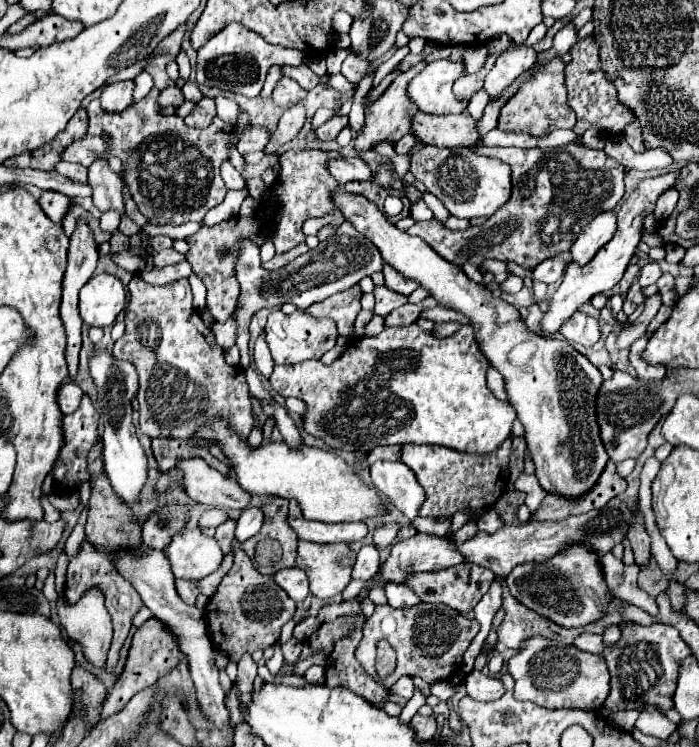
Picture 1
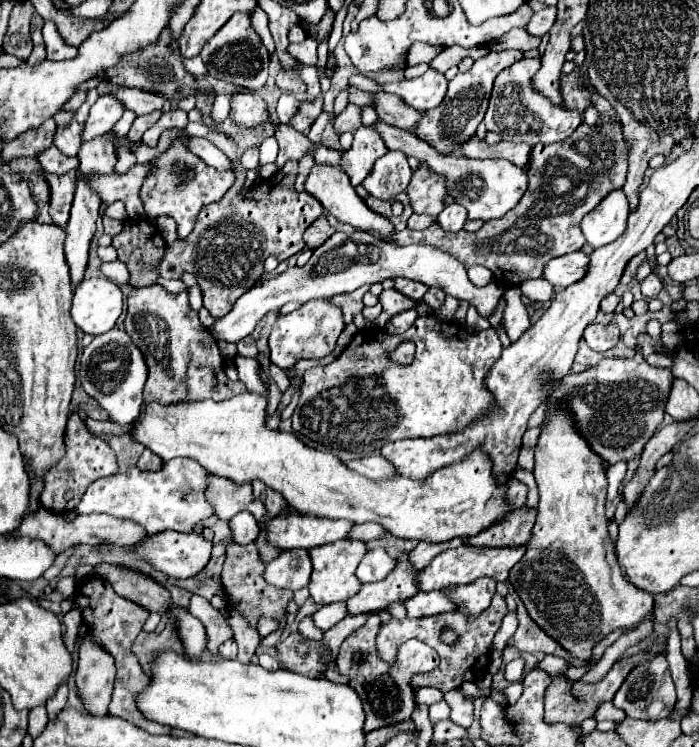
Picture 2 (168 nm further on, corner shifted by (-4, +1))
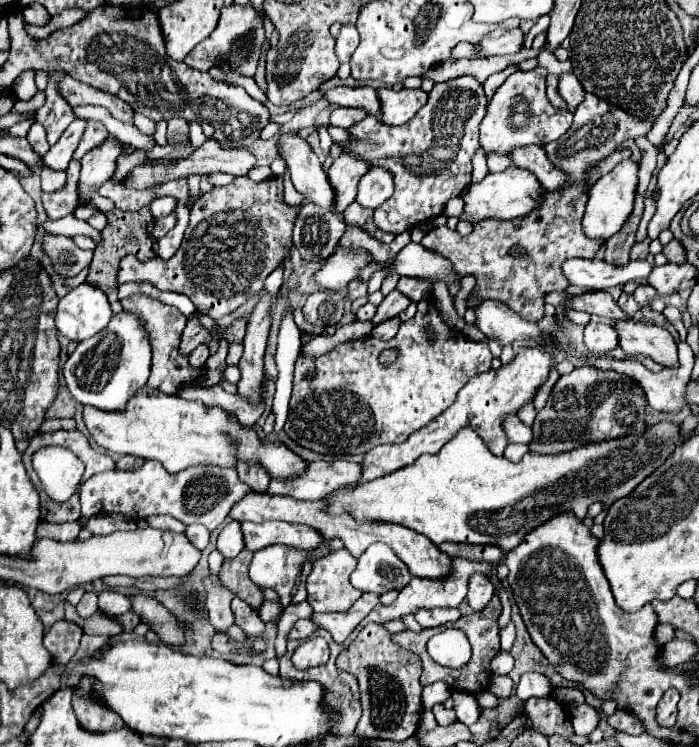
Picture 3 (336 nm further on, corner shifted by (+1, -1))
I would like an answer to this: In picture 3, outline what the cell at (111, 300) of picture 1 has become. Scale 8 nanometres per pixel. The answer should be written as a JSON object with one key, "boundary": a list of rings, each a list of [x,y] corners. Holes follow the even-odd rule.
{"boundary":[[[82,283],[58,303],[56,329],[70,341],[84,341],[102,331],[112,317],[108,297],[100,287]]]}

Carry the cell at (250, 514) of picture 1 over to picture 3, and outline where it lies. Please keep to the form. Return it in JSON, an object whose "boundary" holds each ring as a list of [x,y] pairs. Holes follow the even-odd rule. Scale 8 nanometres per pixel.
{"boundary":[[[230,521],[222,533],[218,535],[218,543],[216,549],[226,557],[226,559],[234,559],[242,549],[244,549],[244,539],[242,539],[242,531],[240,531],[240,523],[238,521]]]}

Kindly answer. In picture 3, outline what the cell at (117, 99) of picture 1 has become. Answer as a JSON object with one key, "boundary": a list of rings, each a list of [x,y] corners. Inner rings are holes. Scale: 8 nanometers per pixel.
{"boundary":[[[74,119],[68,129],[62,133],[62,137],[50,147],[50,151],[44,155],[44,165],[54,169],[54,171],[66,171],[68,161],[72,159],[74,149],[78,147],[78,141],[84,133],[86,119]]]}

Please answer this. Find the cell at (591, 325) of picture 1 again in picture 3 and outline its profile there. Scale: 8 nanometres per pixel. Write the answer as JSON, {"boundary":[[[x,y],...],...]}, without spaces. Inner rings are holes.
{"boundary":[[[588,323],[584,329],[584,343],[592,355],[606,355],[618,347],[618,335],[612,325]]]}

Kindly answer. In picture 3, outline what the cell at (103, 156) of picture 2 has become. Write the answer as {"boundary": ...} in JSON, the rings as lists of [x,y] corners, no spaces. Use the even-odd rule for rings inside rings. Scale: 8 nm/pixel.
{"boundary":[[[88,119],[86,121],[86,131],[84,131],[84,135],[82,135],[80,143],[78,143],[78,149],[74,151],[74,159],[82,159],[90,149],[94,149],[96,145],[100,145],[106,137],[108,137],[106,127],[100,121]]]}

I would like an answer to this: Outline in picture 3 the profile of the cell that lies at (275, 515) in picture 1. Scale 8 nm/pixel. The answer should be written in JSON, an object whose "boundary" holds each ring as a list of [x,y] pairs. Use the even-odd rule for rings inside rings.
{"boundary":[[[236,463],[236,471],[248,487],[252,487],[254,491],[266,491],[270,475],[266,469],[258,467],[258,463]]]}

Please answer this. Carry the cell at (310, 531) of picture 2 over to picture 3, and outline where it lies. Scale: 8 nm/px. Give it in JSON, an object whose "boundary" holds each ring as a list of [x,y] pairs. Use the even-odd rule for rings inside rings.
{"boundary":[[[284,521],[278,523],[242,523],[242,535],[244,545],[250,551],[260,551],[270,545],[286,545],[286,547],[298,547],[312,549],[322,541],[322,535],[318,531],[310,531],[310,527],[304,525],[290,525]]]}

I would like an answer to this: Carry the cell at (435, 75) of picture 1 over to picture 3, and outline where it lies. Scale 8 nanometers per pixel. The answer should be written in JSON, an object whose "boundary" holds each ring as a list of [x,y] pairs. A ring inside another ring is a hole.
{"boundary":[[[390,87],[378,89],[380,99],[380,121],[386,125],[402,125],[410,121],[416,111],[426,103],[428,93],[422,89],[400,89],[394,91]]]}

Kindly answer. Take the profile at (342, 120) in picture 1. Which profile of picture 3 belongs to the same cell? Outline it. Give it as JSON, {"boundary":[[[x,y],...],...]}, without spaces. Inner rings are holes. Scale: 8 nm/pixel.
{"boundary":[[[338,107],[338,109],[334,109],[332,115],[330,115],[330,123],[332,123],[334,127],[348,129],[348,127],[352,127],[354,123],[362,121],[366,115],[368,115],[368,113],[362,111],[362,109],[342,109],[342,107]]]}

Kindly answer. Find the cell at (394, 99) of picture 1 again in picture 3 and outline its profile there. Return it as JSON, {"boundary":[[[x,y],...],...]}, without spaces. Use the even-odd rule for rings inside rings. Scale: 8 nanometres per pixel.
{"boundary":[[[340,155],[332,163],[332,167],[328,169],[328,179],[336,191],[334,213],[344,213],[344,209],[350,203],[354,203],[358,181],[366,171],[368,171],[368,165],[354,155]]]}

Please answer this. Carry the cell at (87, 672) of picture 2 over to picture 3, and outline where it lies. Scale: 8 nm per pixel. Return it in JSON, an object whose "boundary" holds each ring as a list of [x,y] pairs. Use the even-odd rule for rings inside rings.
{"boundary":[[[86,677],[78,691],[74,691],[72,699],[74,713],[78,717],[78,723],[86,731],[112,731],[122,729],[124,721],[112,713],[108,707],[98,703],[96,699],[90,699],[90,679]]]}

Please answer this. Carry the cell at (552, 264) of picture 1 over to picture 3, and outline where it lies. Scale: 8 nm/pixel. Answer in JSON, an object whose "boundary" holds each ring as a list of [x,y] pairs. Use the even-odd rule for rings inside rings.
{"boundary":[[[568,259],[562,265],[568,281],[586,289],[606,289],[614,285],[626,285],[628,281],[642,281],[652,269],[648,261],[630,261],[624,267],[614,267],[612,263],[598,259]]]}

